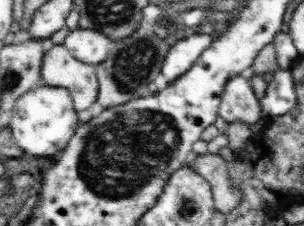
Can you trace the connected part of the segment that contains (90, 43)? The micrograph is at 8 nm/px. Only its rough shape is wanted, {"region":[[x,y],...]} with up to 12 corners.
{"region":[[78,27],[63,45],[76,60],[96,66],[112,42],[103,32]]}

